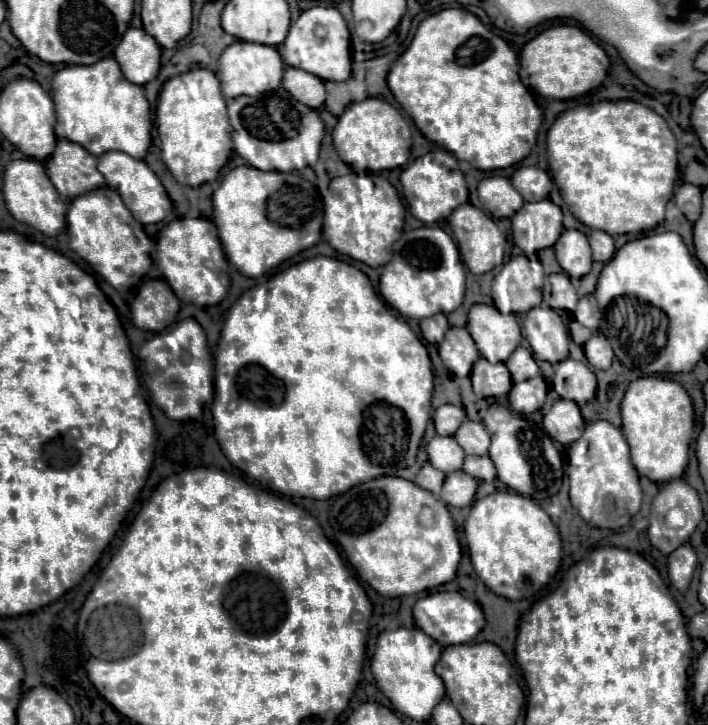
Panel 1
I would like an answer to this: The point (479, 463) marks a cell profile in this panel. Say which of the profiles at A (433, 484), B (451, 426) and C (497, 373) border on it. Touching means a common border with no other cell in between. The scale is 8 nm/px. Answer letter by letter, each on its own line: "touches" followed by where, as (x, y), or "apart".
A: apart
B: apart
C: apart

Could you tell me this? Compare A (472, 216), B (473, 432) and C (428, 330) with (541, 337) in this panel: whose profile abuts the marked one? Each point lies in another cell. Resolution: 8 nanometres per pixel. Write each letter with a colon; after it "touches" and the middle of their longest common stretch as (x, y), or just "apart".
A: apart
B: apart
C: apart

